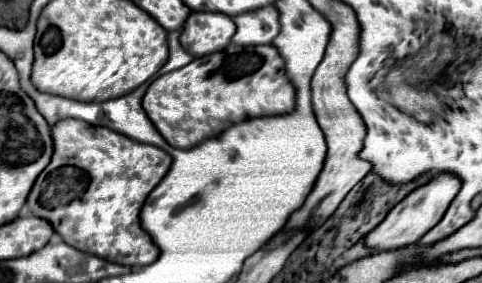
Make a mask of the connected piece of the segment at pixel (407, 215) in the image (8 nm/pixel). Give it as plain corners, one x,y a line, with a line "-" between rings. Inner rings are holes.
432,173
432,179
414,191
410,191
400,203
396,203
394,209
390,209
388,217
366,235
366,245
376,251
390,251
400,249
416,243
428,229
432,229
448,209
450,201
460,191
460,179
454,173

